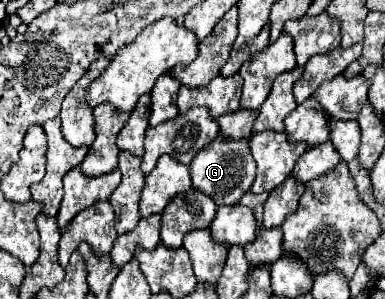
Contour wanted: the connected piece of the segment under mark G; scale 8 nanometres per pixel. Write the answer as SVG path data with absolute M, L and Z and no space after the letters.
M218 136L206 148L202 148L190 162L190 176L192 176L194 188L198 188L206 196L210 196L218 206L232 206L232 204L240 202L240 198L250 190L250 186L256 178L254 176L256 164L250 154L248 142L250 142L250 138L224 140L222 136Z

